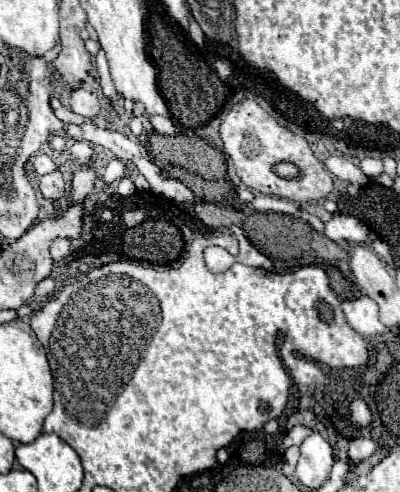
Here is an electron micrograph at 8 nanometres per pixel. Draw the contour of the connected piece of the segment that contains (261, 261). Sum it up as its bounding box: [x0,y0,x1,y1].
[230,226,274,270]

